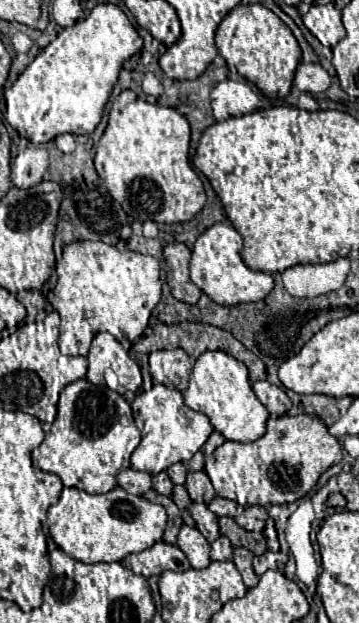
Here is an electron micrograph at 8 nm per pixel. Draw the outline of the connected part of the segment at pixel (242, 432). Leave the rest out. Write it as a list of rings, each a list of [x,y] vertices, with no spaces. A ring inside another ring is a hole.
[[[208,350],[200,354],[190,374],[190,386],[184,392],[184,404],[192,410],[204,412],[210,418],[214,430],[218,430],[226,440],[254,442],[266,432],[268,412],[252,392],[248,368],[244,368],[240,360],[228,356],[226,352]]]

